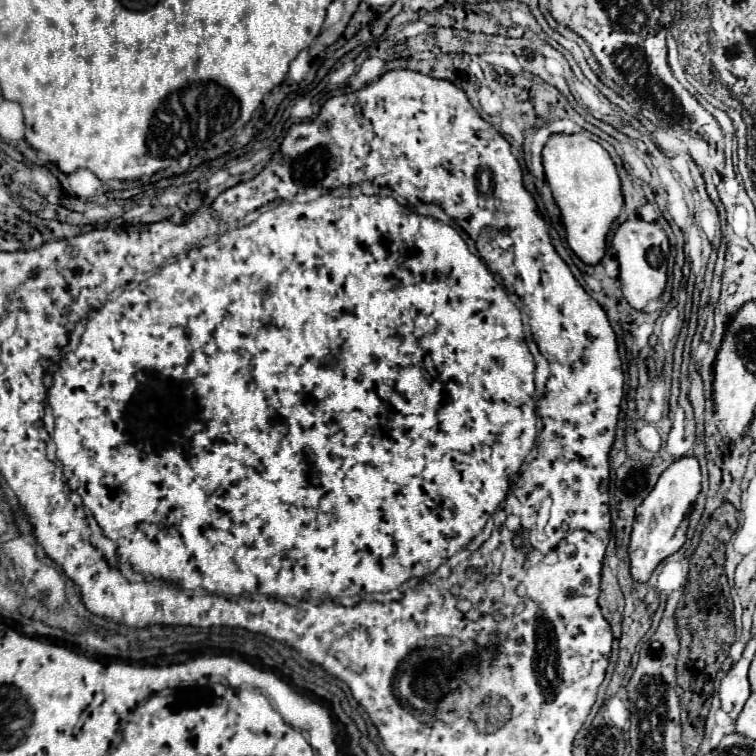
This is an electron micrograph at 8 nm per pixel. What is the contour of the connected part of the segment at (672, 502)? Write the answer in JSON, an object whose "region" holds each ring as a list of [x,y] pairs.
{"region":[[[693,455],[681,457],[673,461],[659,477],[653,491],[647,499],[637,507],[635,525],[629,543],[629,559],[631,559],[631,575],[635,581],[649,581],[653,569],[669,555],[677,553],[685,539],[687,527],[691,519],[691,509],[701,491],[701,469],[699,461]]]}

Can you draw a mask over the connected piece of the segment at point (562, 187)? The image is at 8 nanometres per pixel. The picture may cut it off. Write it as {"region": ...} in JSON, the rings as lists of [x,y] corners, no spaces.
{"region":[[[559,133],[551,135],[543,147],[543,167],[547,185],[551,187],[555,203],[561,209],[569,247],[585,265],[597,265],[605,257],[611,225],[625,205],[621,179],[613,159],[585,133]]]}

